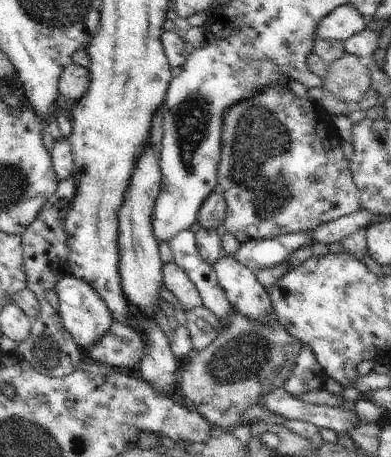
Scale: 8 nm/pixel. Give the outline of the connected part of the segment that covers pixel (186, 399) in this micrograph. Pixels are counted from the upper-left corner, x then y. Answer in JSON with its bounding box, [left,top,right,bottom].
[177,312,303,431]

